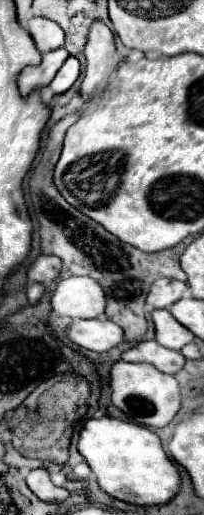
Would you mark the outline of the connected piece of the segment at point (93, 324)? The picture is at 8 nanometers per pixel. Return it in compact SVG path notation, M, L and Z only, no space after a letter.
M75 319L67 333L73 343L97 353L123 343L123 329L109 319Z

